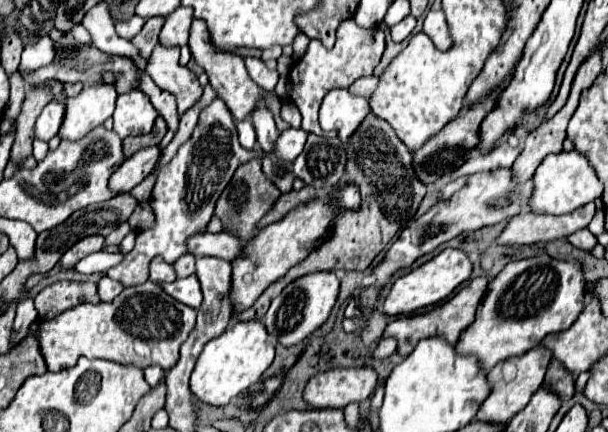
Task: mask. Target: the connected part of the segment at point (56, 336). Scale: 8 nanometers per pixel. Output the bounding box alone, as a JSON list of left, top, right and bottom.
[38,281,196,371]

